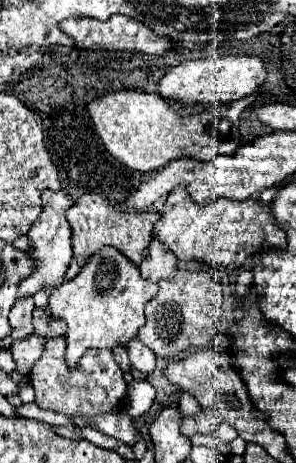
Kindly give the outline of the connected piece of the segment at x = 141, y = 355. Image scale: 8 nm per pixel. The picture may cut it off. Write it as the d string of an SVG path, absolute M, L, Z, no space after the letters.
M134 337L134 341L130 341L128 357L130 357L132 367L146 373L146 375L150 375L156 367L154 353L150 353L150 349L146 349L146 345L142 345L142 341L138 341L138 337Z

